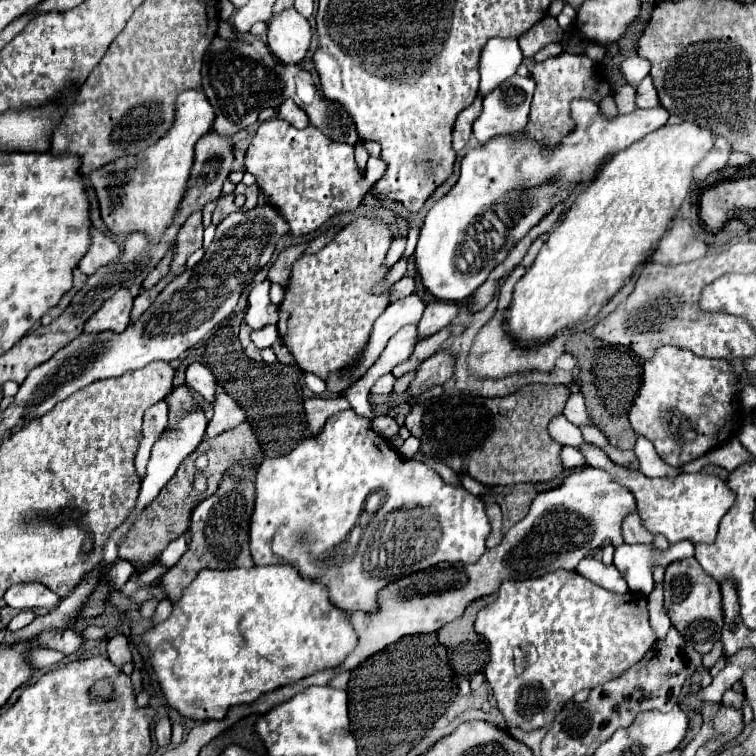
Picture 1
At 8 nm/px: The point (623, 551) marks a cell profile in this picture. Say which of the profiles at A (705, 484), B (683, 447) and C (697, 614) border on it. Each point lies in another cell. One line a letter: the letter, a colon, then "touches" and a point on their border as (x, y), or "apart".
A: touches (683, 539)
B: apart
C: touches (678, 560)

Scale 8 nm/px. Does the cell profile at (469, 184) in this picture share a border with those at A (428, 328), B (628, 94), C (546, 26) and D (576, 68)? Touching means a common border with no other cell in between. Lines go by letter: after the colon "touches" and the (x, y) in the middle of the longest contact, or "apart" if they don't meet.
A: touches (449, 301)
B: touches (627, 113)
C: apart
D: touches (569, 116)

